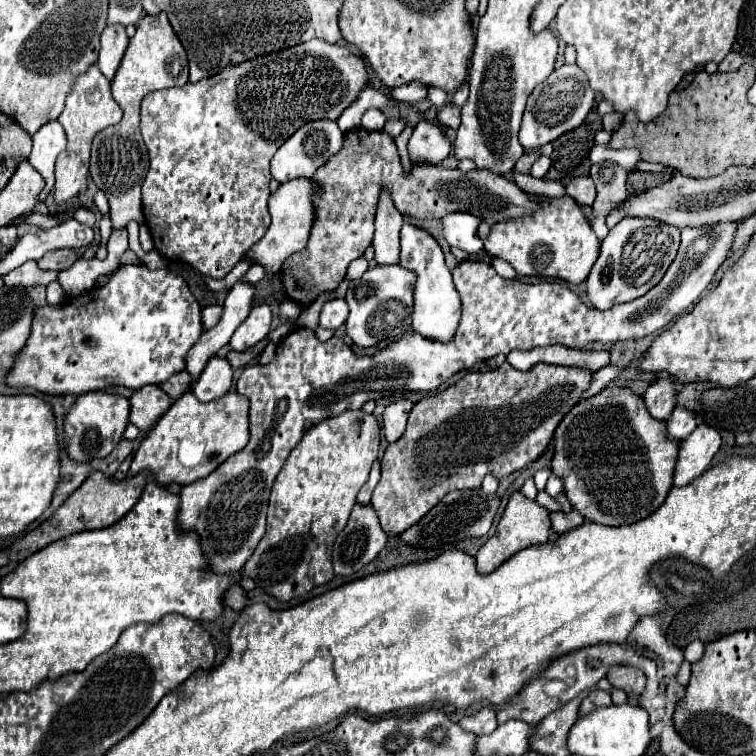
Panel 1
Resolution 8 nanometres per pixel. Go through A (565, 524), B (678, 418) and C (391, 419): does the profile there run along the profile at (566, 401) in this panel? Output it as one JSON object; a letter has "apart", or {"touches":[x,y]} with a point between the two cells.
{"A":"apart","B":"apart","C":{"touches":[405,427]}}

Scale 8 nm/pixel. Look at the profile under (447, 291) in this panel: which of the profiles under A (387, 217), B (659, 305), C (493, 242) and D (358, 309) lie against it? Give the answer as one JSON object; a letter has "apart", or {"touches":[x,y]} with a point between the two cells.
{"A":{"touches":[400,243]},"B":{"touches":[459,317]},"C":"apart","D":{"touches":[413,291]}}

